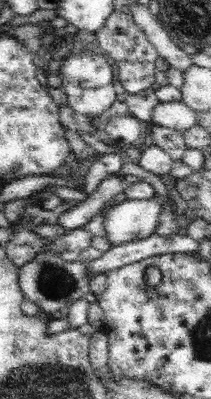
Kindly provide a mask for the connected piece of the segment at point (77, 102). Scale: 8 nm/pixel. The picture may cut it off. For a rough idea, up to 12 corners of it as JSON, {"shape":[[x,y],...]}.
{"shape":[[62,78],[68,106],[96,118],[116,101],[113,84],[78,88]]}

